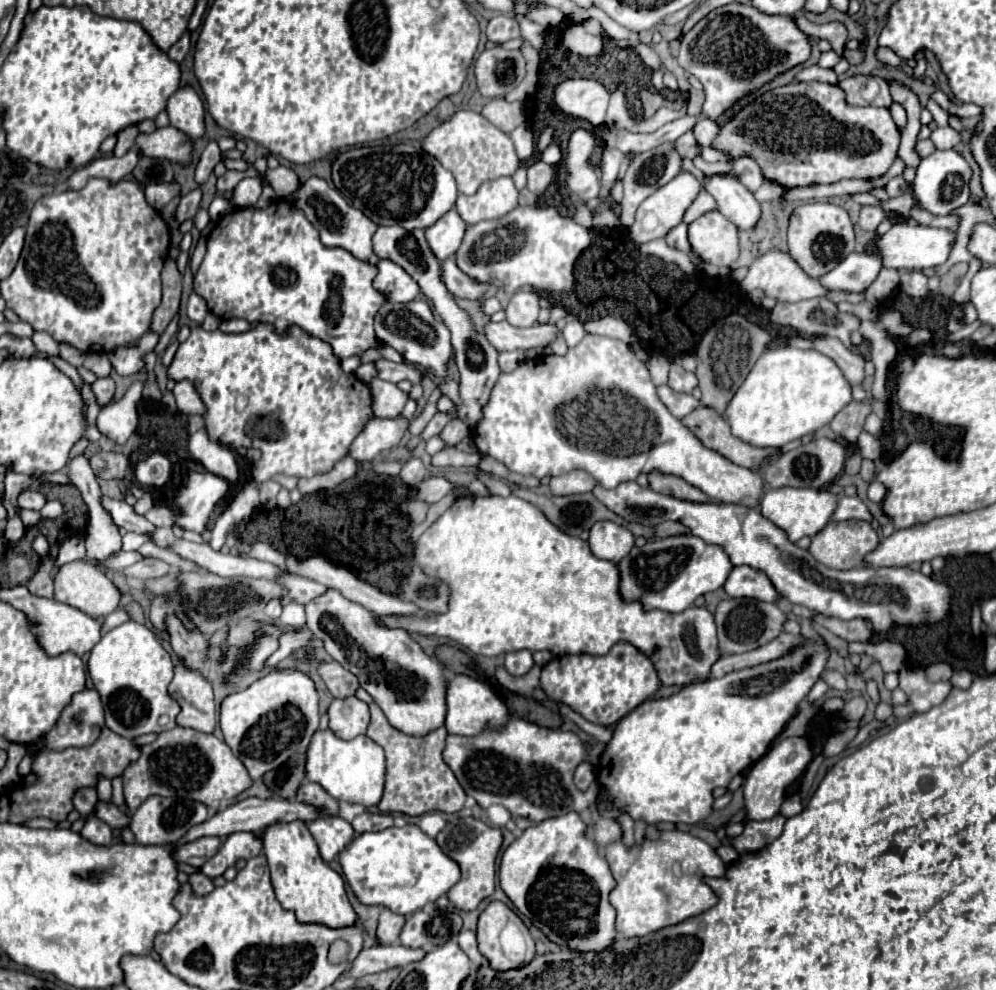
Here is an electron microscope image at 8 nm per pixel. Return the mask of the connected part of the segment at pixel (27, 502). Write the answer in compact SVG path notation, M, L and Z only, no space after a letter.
M23 490L19 494L19 506L27 510L41 510L45 504L45 496L35 492L35 490Z

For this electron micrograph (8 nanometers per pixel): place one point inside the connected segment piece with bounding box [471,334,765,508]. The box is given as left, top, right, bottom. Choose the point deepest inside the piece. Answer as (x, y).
(596, 409)

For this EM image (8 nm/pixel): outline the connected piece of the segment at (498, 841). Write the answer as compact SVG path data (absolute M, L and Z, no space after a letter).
M449 818L447 826L437 834L437 844L461 866L461 880L447 892L451 904L459 910L475 910L481 900L489 898L495 890L495 860L497 852L503 844L503 836L499 828L487 826L483 820L477 818Z

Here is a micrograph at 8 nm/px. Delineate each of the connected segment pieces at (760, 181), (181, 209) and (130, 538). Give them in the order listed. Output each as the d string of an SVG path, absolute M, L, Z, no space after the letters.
M741 156L737 160L737 168L733 168L731 172L733 176L739 176L739 180L751 190L755 192L757 188L761 188L763 184L767 184L769 180L765 178L765 174L761 174L761 168L757 166L757 162L753 162L753 158L749 156Z
M197 188L197 190L193 190L193 192L185 194L185 196L181 196L181 202L179 202L177 214L175 214L177 222L185 222L185 220L191 220L195 216L195 212L199 210L199 204L201 204L201 196L203 196L201 188Z
M123 532L123 550L139 550L149 540L149 534Z

